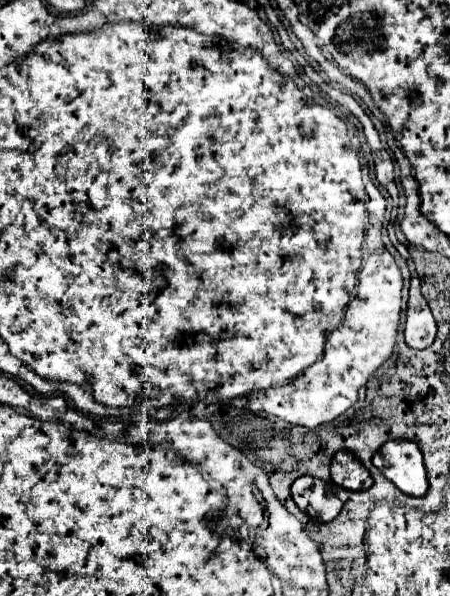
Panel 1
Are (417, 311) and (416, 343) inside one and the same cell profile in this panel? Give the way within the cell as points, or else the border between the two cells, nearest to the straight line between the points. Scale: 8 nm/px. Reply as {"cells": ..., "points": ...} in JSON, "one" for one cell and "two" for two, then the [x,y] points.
{"cells":"one","points":[[412,327]]}

